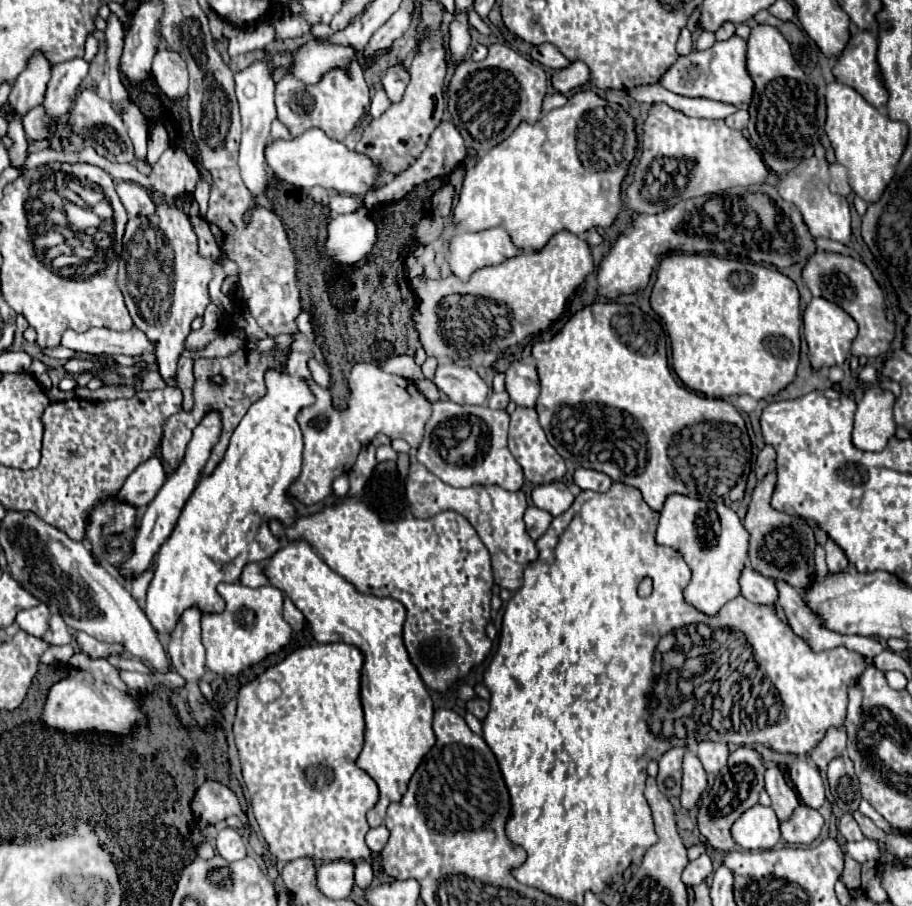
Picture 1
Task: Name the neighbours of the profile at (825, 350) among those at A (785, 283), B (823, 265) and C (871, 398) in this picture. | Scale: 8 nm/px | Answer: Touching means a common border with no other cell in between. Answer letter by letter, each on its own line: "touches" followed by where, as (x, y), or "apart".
A: touches (801, 324)
B: touches (846, 313)
C: apart

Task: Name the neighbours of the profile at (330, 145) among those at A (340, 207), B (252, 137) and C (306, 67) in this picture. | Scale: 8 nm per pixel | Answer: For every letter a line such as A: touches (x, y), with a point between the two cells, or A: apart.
A: touches (348, 194)
B: touches (265, 157)
C: apart

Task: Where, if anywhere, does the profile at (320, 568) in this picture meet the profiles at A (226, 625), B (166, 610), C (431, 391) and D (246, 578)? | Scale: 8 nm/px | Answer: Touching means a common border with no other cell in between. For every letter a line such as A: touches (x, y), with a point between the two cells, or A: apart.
A: touches (277, 587)
B: touches (277, 551)
C: apart
D: touches (264, 572)

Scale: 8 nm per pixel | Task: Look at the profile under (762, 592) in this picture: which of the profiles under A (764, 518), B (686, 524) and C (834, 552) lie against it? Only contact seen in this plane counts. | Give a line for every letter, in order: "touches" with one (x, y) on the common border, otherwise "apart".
A: touches (759, 573)
B: touches (740, 576)
C: apart

